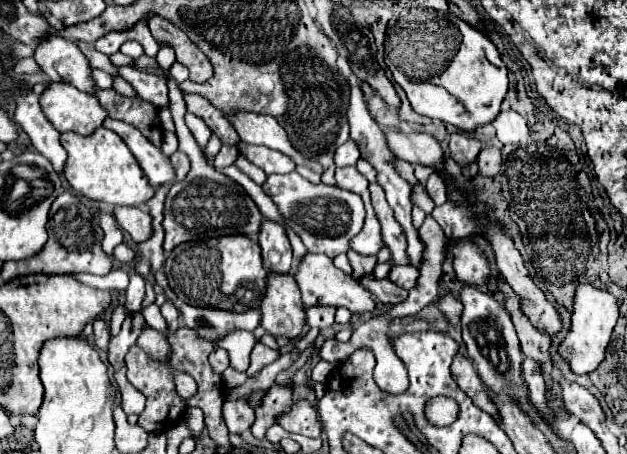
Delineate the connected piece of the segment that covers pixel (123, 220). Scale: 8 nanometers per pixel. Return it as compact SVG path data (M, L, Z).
M113 208L113 216L121 230L125 230L135 242L143 242L151 234L151 216L145 208Z

